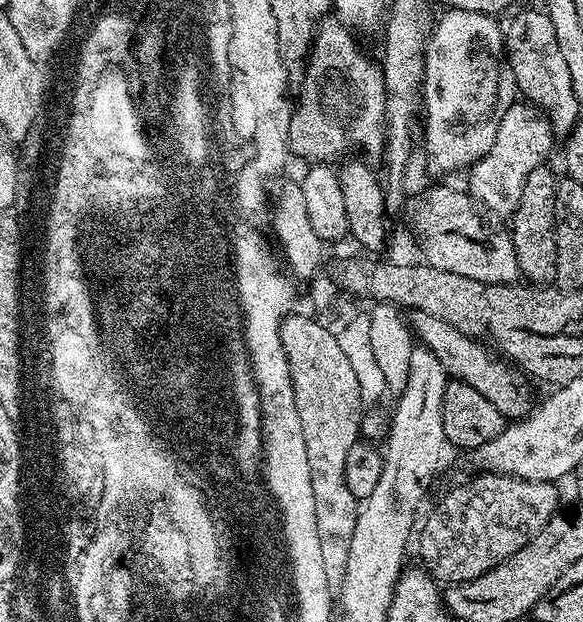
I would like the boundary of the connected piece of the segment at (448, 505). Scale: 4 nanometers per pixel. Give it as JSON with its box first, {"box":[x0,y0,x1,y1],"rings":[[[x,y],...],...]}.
{"box":[418,474,559,584],"rings":[[[487,474],[474,476],[471,482],[463,486],[454,486],[434,506],[434,511],[426,518],[422,526],[422,535],[418,538],[418,554],[422,557],[421,565],[425,567],[431,578],[442,584],[467,582],[476,580],[476,576],[484,576],[496,564],[508,560],[512,552],[520,552],[540,528],[559,509],[558,489],[552,482],[529,482],[523,478],[513,478],[507,474]]]}

